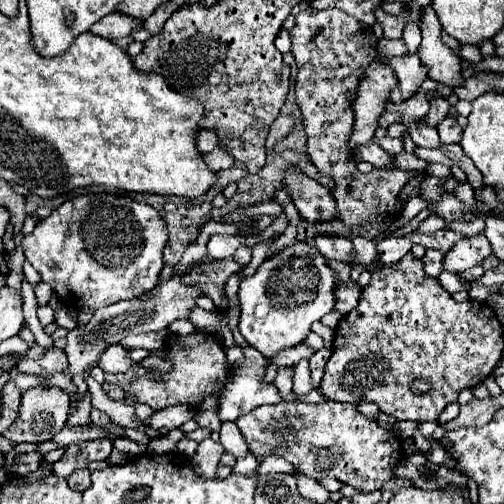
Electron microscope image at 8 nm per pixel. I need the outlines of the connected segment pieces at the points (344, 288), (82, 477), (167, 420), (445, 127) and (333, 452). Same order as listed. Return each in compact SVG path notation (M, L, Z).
M348 279L346 283L340 281L340 285L336 285L336 305L334 305L334 309L342 315L348 315L348 311L352 311L358 305L360 291L362 291L362 287L356 281L352 281L352 279Z
M78 469L68 477L68 485L76 491L86 491L90 487L90 471L88 469Z
M174 405L174 407L154 411L154 415L146 421L146 425L154 427L154 429L162 429L162 427L164 429L176 429L192 417L194 417L192 409L188 409L186 405Z
M446 117L444 121L440 121L440 125L436 125L436 131L438 131L442 143L458 143L460 135L462 135L462 127L452 117Z
M330 399L318 405L276 403L256 407L238 417L236 425L252 455L284 457L306 477L316 481L334 477L364 493L382 489L382 485L394 477L392 467L402 457L402 441L394 431L378 427L378 423L364 417L356 405Z

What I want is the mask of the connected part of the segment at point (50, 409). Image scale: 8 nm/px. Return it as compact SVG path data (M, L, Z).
M32 387L22 397L18 417L2 435L6 439L10 439L12 443L44 443L44 441L50 441L66 425L68 411L70 411L70 399L64 391L60 391L58 387L48 387L48 389L46 387Z

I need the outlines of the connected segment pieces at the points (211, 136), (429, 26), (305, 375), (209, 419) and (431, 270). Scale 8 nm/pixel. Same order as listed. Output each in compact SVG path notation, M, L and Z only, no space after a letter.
M204 129L204 131L200 131L198 133L200 137L198 137L198 149L200 151L204 151L204 153L210 153L216 145L218 145L218 133L214 131L214 129Z
M430 5L422 9L420 31L422 43L418 47L418 55L422 65L428 69L428 79L450 89L460 87L464 83L460 57L442 43L442 27Z
M302 359L305 361L300 361L298 365L294 365L294 377L292 377L292 383L294 383L294 393L298 395L304 395L308 391L312 391L312 381L310 381L310 369L308 369L309 360Z
M214 411L198 413L194 419L196 419L196 423L198 423L200 427L206 427L206 429L210 429L210 431L218 431L220 425L222 425L222 421L218 419L218 415L216 415Z
M428 249L426 255L424 255L424 259L422 259L422 261L424 261L424 271L426 271L430 277L438 277L438 275L444 271L442 259L444 259L444 255L442 255L440 251Z

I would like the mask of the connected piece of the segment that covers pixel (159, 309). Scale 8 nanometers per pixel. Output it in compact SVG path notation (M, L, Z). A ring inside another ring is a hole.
M206 261L188 265L186 269L178 271L178 275L174 275L168 281L158 283L150 293L144 293L140 297L134 297L130 301L118 301L114 305L102 307L98 311L94 311L94 317L90 319L88 325L84 327L76 327L68 333L68 343L66 343L66 355L70 361L70 367L66 369L68 377L74 377L78 373L86 373L90 367L96 365L96 361L100 359L100 355L104 353L104 349L112 343L120 343L120 339L128 337L128 335L138 335L138 333L150 333L150 331L160 331L160 329L168 329L168 325L176 319L188 319L190 311L196 307L196 297L204 295L202 289L198 285L190 285L186 283L182 277L194 269L200 269Z

